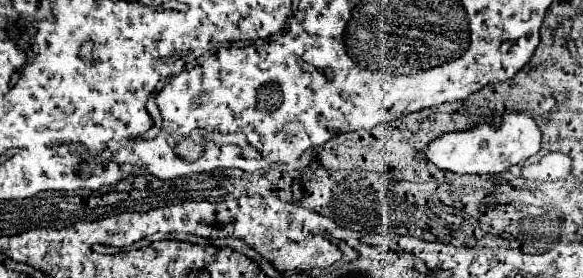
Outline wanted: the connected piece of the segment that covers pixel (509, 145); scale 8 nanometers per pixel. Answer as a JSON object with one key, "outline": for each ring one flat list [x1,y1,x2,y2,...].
{"outline":[[508,113,502,117,500,125,480,123,476,129,452,131,436,137,428,149,426,157,444,171,452,173,502,173,514,165,524,163,528,157,540,151,540,129,530,115,524,113]]}

